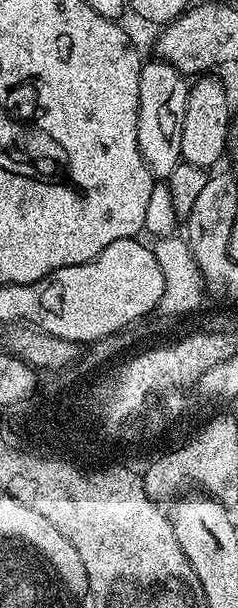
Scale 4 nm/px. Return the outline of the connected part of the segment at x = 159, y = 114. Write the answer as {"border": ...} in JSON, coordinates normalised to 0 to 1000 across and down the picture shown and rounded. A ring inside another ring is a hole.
{"border":[[[639,99],[588,107],[576,237],[634,291],[655,296],[702,296],[727,280],[769,266],[761,211],[777,204],[790,146],[790,130],[706,102]]]}

